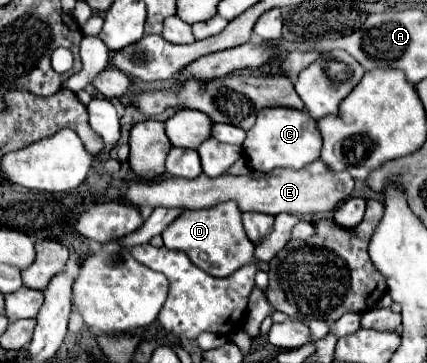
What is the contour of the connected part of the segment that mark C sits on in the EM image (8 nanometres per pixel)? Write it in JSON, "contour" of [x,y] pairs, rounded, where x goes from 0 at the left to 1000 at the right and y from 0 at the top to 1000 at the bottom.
{"contour":[[[644,295],[644,300],[611,300],[607,306],[597,344],[578,361],[569,416],[597,471],[625,477],[649,460],[705,466],[714,455],[742,444],[747,421],[752,421],[752,399],[756,399],[752,366],[742,355],[738,328],[728,328],[724,311],[696,306],[696,300]]]}

